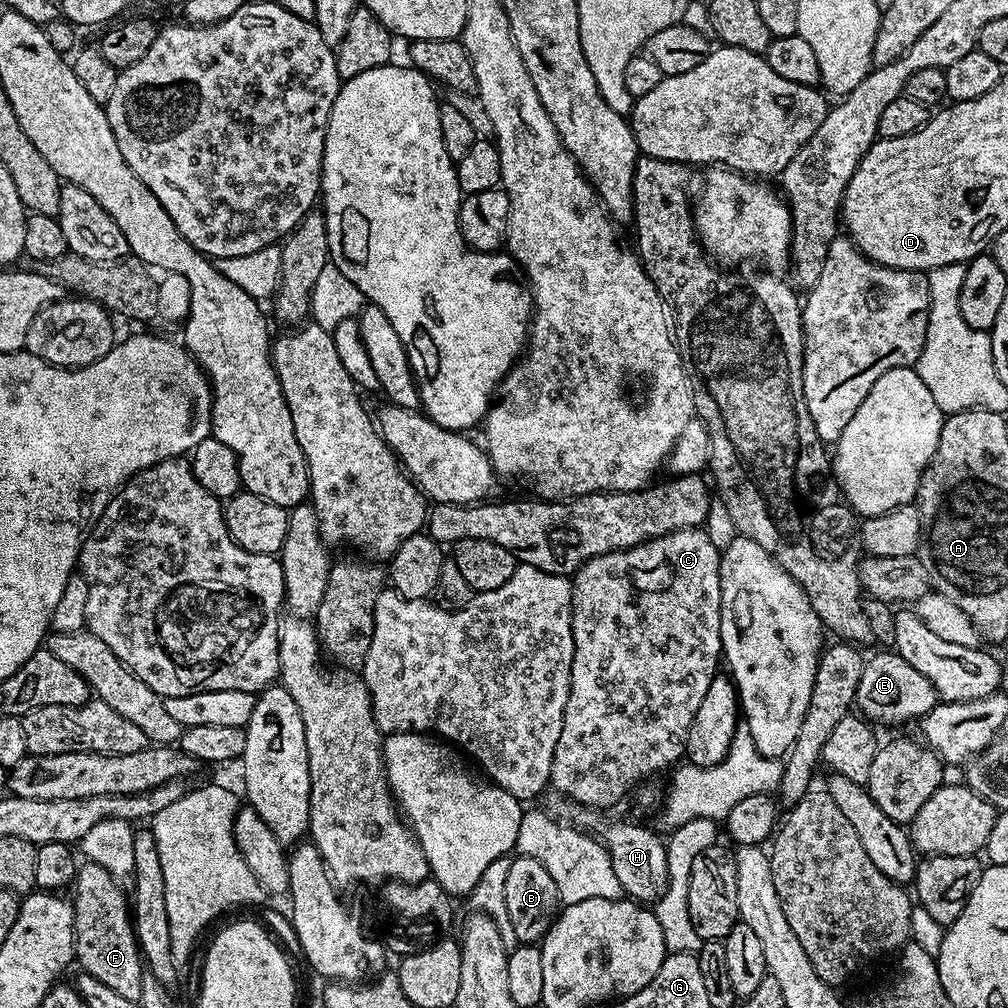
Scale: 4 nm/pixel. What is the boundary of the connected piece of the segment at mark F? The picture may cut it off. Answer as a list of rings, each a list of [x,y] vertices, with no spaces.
[[[81,863],[76,870],[74,889],[76,896],[71,897],[74,910],[74,934],[76,935],[76,954],[74,957],[77,965],[83,971],[89,972],[98,982],[110,986],[118,994],[131,1000],[139,1000],[142,994],[142,982],[146,975],[146,965],[140,955],[140,947],[136,941],[136,931],[132,925],[130,900],[122,889],[121,881],[114,879],[102,866],[97,864]]]

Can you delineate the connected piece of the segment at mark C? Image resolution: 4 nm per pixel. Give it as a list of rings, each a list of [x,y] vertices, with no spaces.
[[[703,527],[687,528],[686,530],[678,530],[671,532],[665,536],[659,536],[653,540],[647,540],[644,544],[639,544],[633,548],[623,548],[617,552],[602,554],[596,558],[590,558],[590,562],[586,562],[574,574],[572,580],[572,629],[574,630],[574,662],[570,670],[570,698],[566,698],[566,714],[562,718],[562,735],[558,738],[558,746],[554,746],[554,762],[552,763],[551,787],[555,789],[559,795],[569,799],[573,804],[584,804],[587,808],[595,808],[597,810],[605,810],[611,804],[616,804],[632,787],[643,785],[647,776],[652,776],[655,772],[660,772],[663,768],[671,769],[685,755],[684,743],[688,737],[690,730],[690,722],[694,722],[694,714],[698,710],[698,706],[702,706],[702,698],[706,696],[706,690],[710,686],[712,677],[717,675],[719,665],[722,660],[720,650],[720,611],[722,610],[722,586],[720,585],[720,554],[721,549],[714,546],[714,542],[708,537],[707,531]]]

